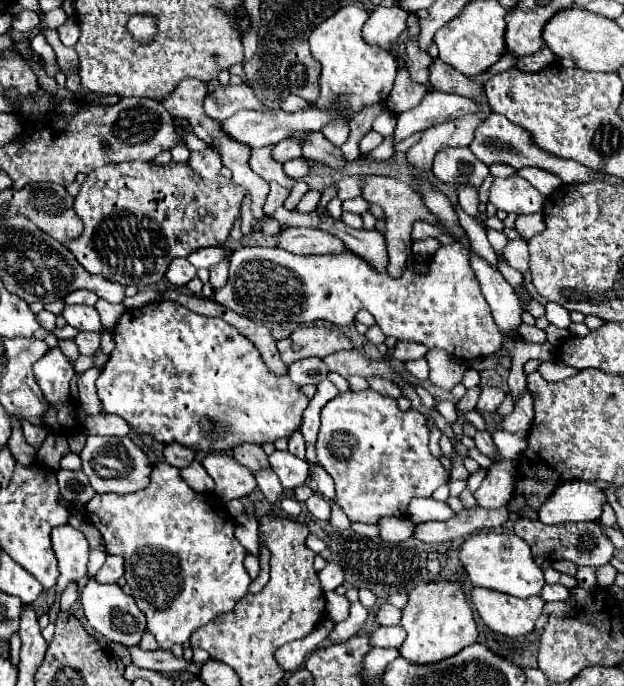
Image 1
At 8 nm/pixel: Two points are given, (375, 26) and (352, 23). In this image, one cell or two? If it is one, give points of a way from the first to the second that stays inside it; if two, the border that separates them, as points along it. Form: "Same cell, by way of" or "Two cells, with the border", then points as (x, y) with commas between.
Two cells, with the border (370, 10), (369, 19), (366, 21), (362, 31), (362, 37), (370, 45), (379, 45), (382, 49), (391, 52)

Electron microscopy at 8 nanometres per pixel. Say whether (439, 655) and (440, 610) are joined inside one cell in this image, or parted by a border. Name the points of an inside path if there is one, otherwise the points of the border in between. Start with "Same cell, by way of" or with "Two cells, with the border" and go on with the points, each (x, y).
Same cell, by way of (436, 638)

